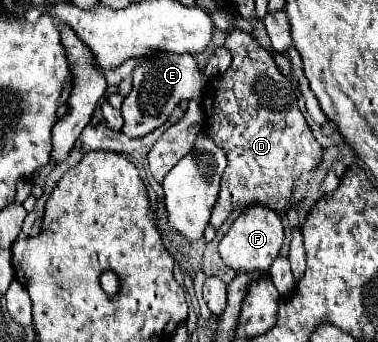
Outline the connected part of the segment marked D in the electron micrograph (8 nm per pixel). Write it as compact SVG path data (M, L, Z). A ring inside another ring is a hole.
M232 30L224 46L232 54L232 64L222 76L216 76L208 82L206 96L202 100L202 108L208 124L206 132L220 148L226 150L228 156L228 168L224 170L220 194L212 208L212 218L210 218L210 224L214 228L220 228L224 220L230 216L230 212L240 210L244 208L244 204L252 204L252 202L260 202L272 210L282 212L292 196L294 180L304 172L316 168L322 162L322 154L324 154L324 148L314 138L308 122L300 112L298 96L292 90L290 80L280 74L270 52L242 30Z

